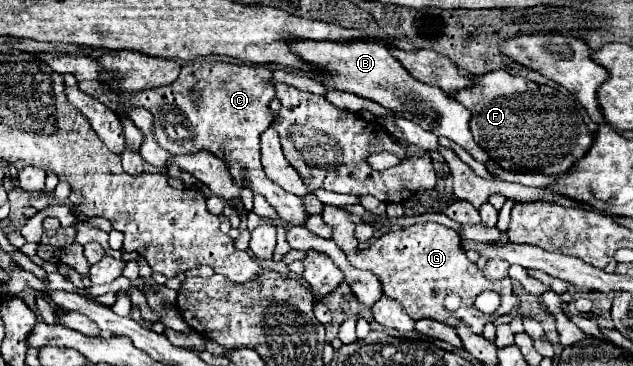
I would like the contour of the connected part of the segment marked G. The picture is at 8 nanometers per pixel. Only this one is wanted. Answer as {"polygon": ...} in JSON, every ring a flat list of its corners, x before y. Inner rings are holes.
{"polygon":[[324,206,322,220,332,228,332,240,346,254,348,262,354,268,372,272,382,284,382,294,386,298,398,300,402,304,404,312,412,320,430,318,430,320,444,322,452,328,466,324,472,328,474,334,482,334,482,328,488,322,494,322,498,316,520,314,520,300,512,292,512,280,502,278,502,280,492,282,492,280,484,278,484,274,478,270,478,266,466,258,466,252,460,246,458,232,454,232,446,226,426,222,426,224,414,224,410,228,400,230,400,240,394,240,394,244,384,244,384,262,380,262,380,248,376,250,376,248,360,248,358,246,358,240,354,236,354,224,350,222,348,212,344,212,342,208,336,208,336,206],[484,290,494,290,502,298,498,312,492,316,482,314,474,306,476,296],[452,294,460,298,460,306,456,310,448,310,444,306,444,300]]}

